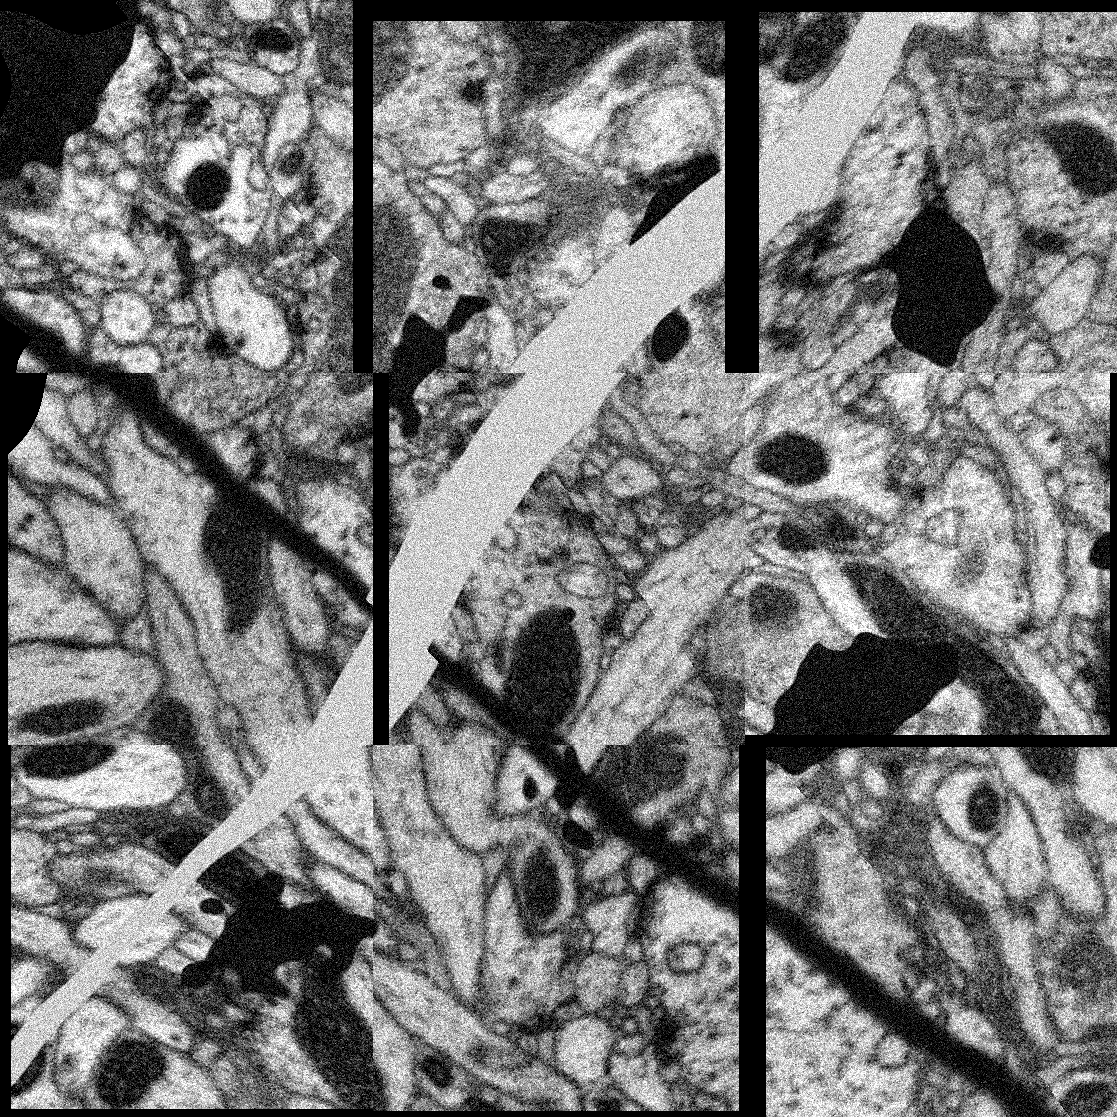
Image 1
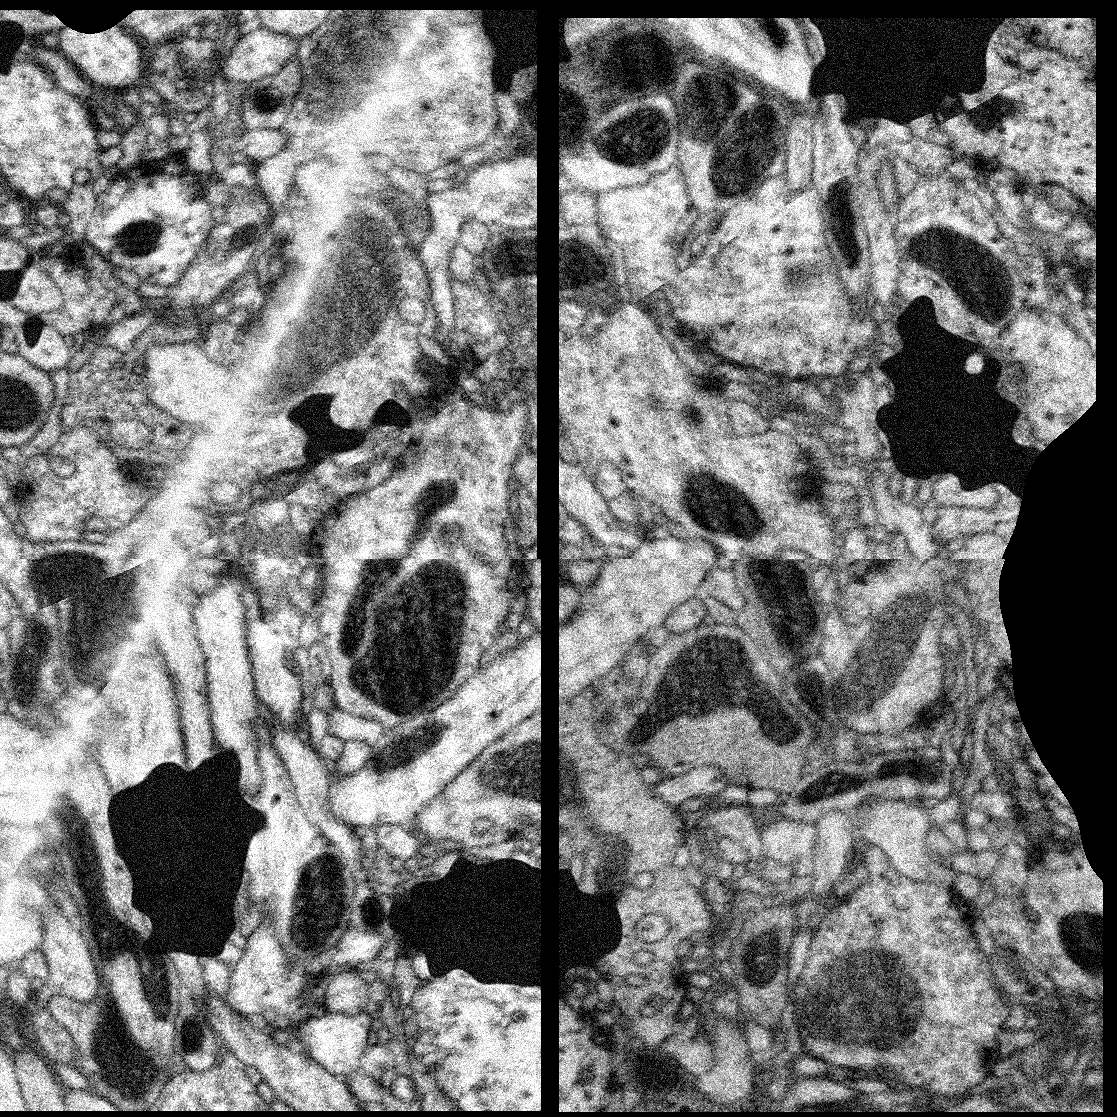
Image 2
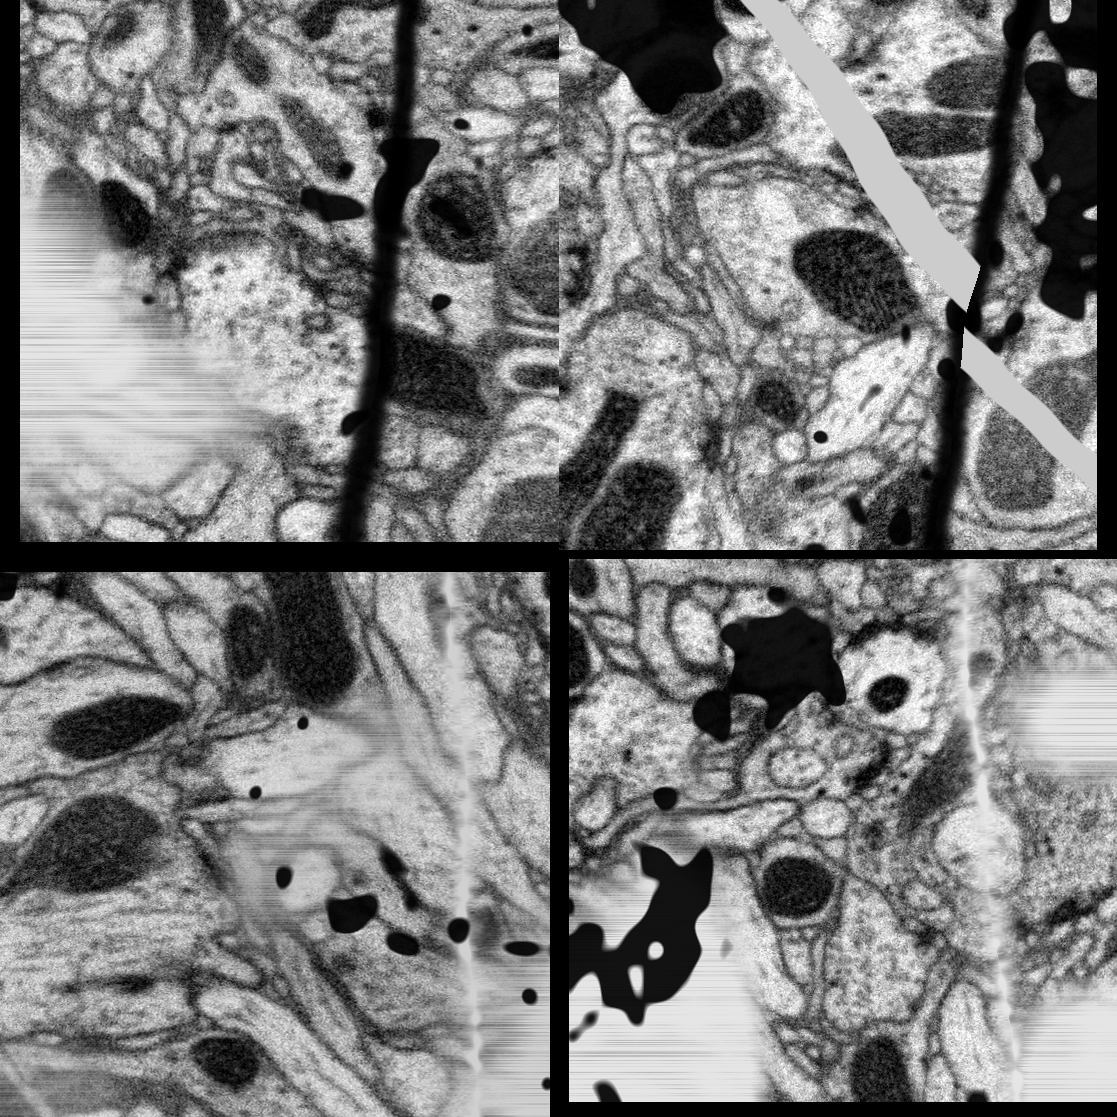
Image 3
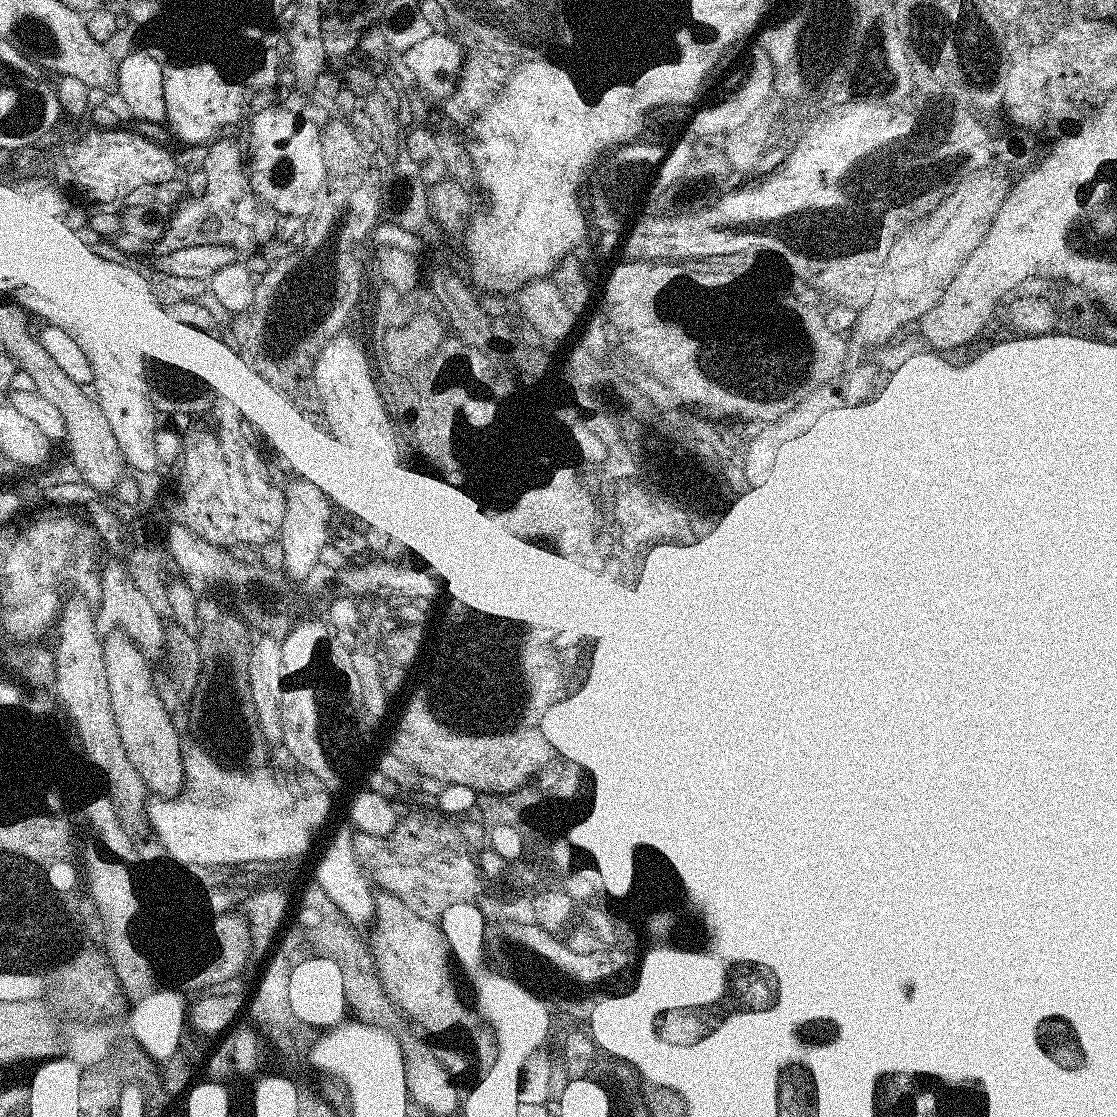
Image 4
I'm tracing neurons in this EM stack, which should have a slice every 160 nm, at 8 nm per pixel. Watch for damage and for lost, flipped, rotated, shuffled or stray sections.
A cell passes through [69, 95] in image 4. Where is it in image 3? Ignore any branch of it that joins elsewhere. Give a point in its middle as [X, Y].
[621, 632]

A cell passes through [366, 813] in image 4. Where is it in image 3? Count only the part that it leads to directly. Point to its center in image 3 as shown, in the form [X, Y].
[500, 655]

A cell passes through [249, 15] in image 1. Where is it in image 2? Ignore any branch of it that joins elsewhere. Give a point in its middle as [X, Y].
[254, 56]

